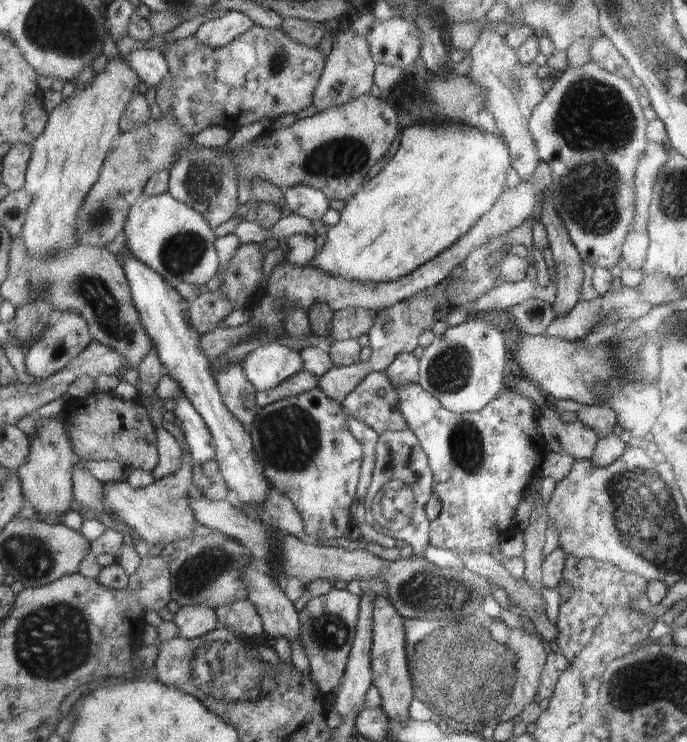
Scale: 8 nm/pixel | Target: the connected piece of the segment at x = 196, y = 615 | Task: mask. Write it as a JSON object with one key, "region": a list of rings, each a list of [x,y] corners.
{"region":[[[182,605],[174,614],[173,621],[181,637],[193,639],[204,636],[216,628],[218,614],[215,609],[205,605]]]}

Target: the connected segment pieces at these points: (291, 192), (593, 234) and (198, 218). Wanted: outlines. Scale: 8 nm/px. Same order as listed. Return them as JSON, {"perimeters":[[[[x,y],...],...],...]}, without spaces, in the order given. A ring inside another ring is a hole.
{"perimeters":[[[[297,184],[284,191],[286,209],[309,221],[327,220],[329,198],[312,185]]],[[[596,61],[584,64],[584,66],[572,66],[555,79],[555,83],[546,98],[531,112],[531,135],[535,139],[535,145],[539,148],[540,160],[546,162],[551,168],[550,192],[552,192],[552,202],[554,202],[554,208],[556,208],[558,216],[564,221],[564,226],[567,225],[566,232],[570,232],[570,237],[572,237],[575,247],[579,249],[586,264],[590,264],[594,268],[611,269],[622,256],[624,237],[628,225],[634,218],[634,170],[639,156],[646,150],[646,118],[642,116],[642,110],[640,110],[640,104],[638,104],[638,98],[636,98],[636,92],[632,88],[632,84],[626,82],[624,77],[610,74],[606,69],[600,67]]],[[[168,190],[156,196],[140,195],[132,206],[121,234],[127,250],[156,271],[168,284],[205,284],[218,270],[214,229],[191,205],[176,200]]]]}

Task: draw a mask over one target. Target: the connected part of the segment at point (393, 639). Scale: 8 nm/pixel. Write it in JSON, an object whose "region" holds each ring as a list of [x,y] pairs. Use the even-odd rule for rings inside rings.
{"region":[[[375,596],[373,608],[373,627],[371,642],[371,671],[373,672],[373,686],[378,688],[380,693],[380,707],[385,714],[394,720],[408,720],[408,706],[411,706],[412,684],[410,684],[410,674],[408,674],[408,664],[406,664],[406,640],[404,640],[404,630],[402,630],[402,620],[395,606],[384,596]]]}

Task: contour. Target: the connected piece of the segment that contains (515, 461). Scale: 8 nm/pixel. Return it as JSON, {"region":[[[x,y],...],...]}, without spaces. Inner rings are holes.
{"region":[[[418,382],[398,387],[397,406],[422,450],[428,457],[433,474],[433,492],[439,498],[442,509],[429,524],[429,544],[442,547],[457,555],[465,552],[482,551],[492,553],[502,542],[502,516],[514,516],[516,506],[524,496],[532,472],[536,468],[536,456],[540,446],[548,446],[534,424],[536,404],[516,391],[508,389],[491,400],[482,411],[475,413],[453,413],[445,409],[435,396],[423,389]]]}

